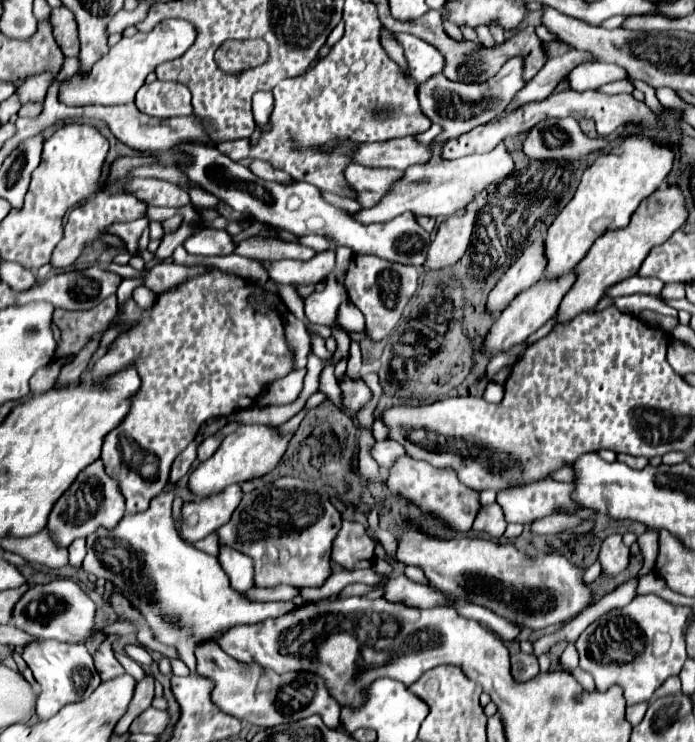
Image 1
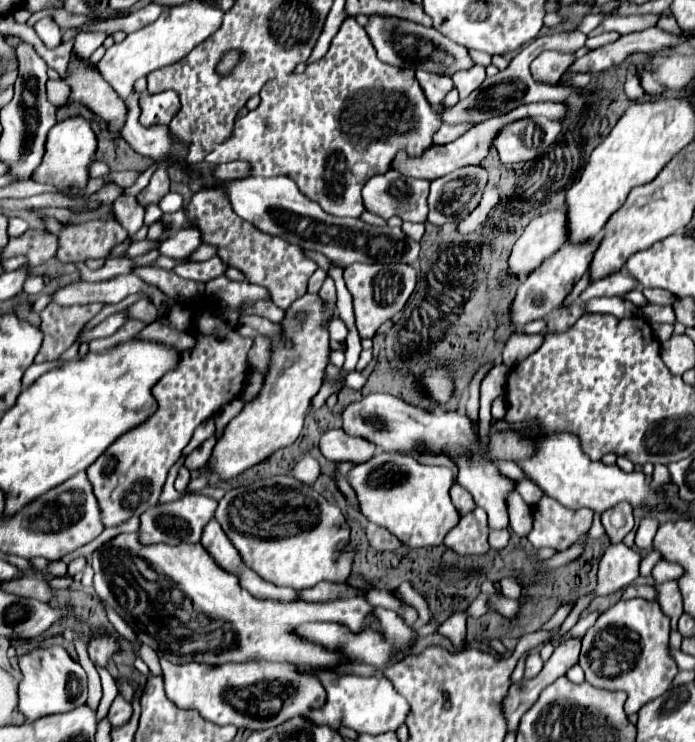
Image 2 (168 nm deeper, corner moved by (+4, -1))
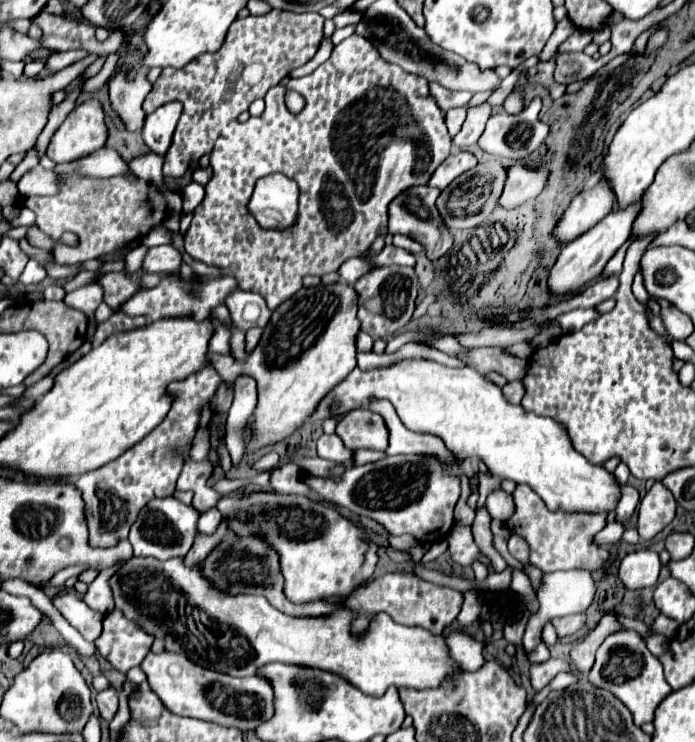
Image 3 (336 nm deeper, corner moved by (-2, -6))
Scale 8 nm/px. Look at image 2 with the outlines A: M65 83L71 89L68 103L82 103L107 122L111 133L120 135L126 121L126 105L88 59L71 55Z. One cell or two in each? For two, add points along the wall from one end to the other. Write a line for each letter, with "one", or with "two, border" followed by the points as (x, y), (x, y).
A: one

